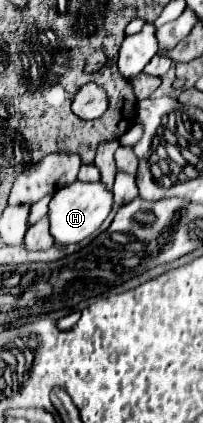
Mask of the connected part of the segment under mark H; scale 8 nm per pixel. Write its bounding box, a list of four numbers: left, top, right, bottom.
[49,181,113,245]

